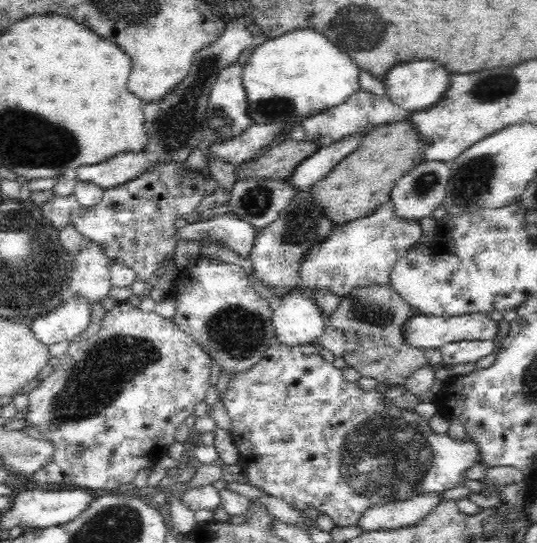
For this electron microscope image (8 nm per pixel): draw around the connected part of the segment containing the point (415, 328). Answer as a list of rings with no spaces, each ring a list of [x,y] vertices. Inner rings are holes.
[[[484,314],[454,317],[415,315],[404,324],[405,341],[420,350],[436,349],[450,342],[493,339],[498,322]]]

